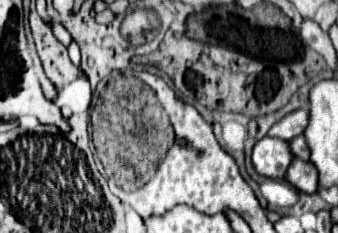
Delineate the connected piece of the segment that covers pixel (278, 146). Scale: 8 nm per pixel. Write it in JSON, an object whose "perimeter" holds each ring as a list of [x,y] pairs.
{"perimeter":[[[262,137],[252,149],[252,165],[254,165],[258,175],[270,177],[270,179],[282,179],[286,175],[286,169],[288,169],[290,163],[292,163],[292,153],[288,151],[288,143],[282,141],[282,139]]]}

